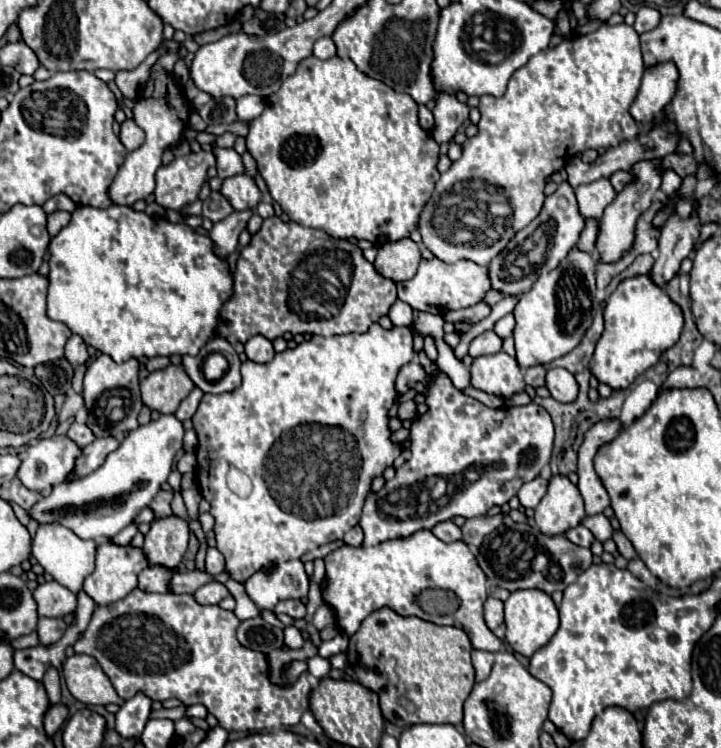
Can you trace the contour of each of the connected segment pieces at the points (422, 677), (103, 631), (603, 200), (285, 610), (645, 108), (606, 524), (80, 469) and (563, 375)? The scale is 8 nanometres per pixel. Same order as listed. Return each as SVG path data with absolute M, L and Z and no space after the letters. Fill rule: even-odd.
M387 606L375 610L373 614L369 614L369 618L365 618L365 622L361 622L357 634L349 638L349 650L347 650L349 664L355 672L355 680L365 688L377 692L383 716L401 728L413 724L453 724L453 726L461 724L463 702L475 684L475 670L469 654L471 654L471 642L461 628L437 626L421 618L405 618L389 610ZM391 658L395 660L397 684L391 684L385 670L385 664Z
M135 588L121 602L113 602L113 606L95 608L91 622L83 636L75 642L75 652L93 656L103 672L109 676L115 692L129 700L133 694L143 692L149 694L151 700L167 700L177 698L183 704L203 704L207 710L219 720L219 726L225 730L237 732L259 732L259 730L275 730L281 726L295 726L301 714L309 708L309 692L311 684L305 674L293 686L277 686L269 678L269 662L267 656L249 650L237 642L237 626L241 620L221 606L201 606L193 598L193 594L155 594L143 592Z
M599 178L597 182L589 182L583 186L575 188L577 200L579 200L579 210L585 218L599 220L603 210L613 202L617 192L613 190L611 182L607 178Z
M283 600L275 608L277 614L289 614L291 618L303 618L305 616L305 606L297 600Z
M673 62L647 68L641 80L639 94L631 106L631 116L645 126L663 124L663 108L671 102L677 90L677 68Z
M595 514L595 516L587 516L585 520L583 520L583 526L587 526L593 534L595 534L595 538L599 540L599 542L605 542L605 540L609 540L611 536L613 536L613 528L611 528L611 522L603 516L603 514Z
M113 436L93 440L89 446L85 446L81 450L81 458L77 458L71 476L73 478L83 478L83 476L91 474L93 470L97 470L101 466L101 462L105 462L109 452L117 450L117 446L119 446L119 440L113 438Z
M553 368L547 374L547 388L551 392L551 396L561 402L561 404L569 404L577 398L577 380L571 372L567 372L565 368Z

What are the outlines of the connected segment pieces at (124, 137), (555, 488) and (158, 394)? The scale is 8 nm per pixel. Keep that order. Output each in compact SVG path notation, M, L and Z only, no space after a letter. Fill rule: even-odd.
M125 120L121 124L121 136L119 136L119 140L131 152L131 150L137 150L143 144L145 132L133 120Z
M551 476L547 494L535 508L535 522L543 534L557 536L579 526L585 518L583 498L565 476Z
M167 366L141 380L143 404L161 414L175 414L181 400L193 390L193 382L183 366Z

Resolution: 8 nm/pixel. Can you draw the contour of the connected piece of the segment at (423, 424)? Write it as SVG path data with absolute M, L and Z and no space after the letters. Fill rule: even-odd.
M439 372L437 380L429 386L427 394L427 414L423 414L411 426L411 458L397 468L393 480L389 480L381 492L371 492L363 506L363 516L359 526L365 532L363 546L375 546L393 538L407 538L417 530L431 530L437 522L451 520L453 516L473 518L487 514L493 506L503 506L513 498L519 488L537 478L541 468L551 458L553 448L553 422L549 412L531 402L527 406L507 406L507 408L487 408L471 396L457 390L449 378ZM427 478L445 478L447 490L439 500L431 500L429 512L405 510L403 516L395 512L385 512L387 496L401 488L411 488L415 484L425 484ZM425 516L431 516L427 522Z

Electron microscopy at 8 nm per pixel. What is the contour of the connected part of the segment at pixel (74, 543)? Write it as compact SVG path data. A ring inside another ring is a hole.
M41 524L31 546L33 558L45 568L45 572L49 572L59 584L67 586L75 594L81 590L83 580L95 568L95 550L97 550L97 544L93 540L77 538L77 534L73 534L69 528L61 524Z

